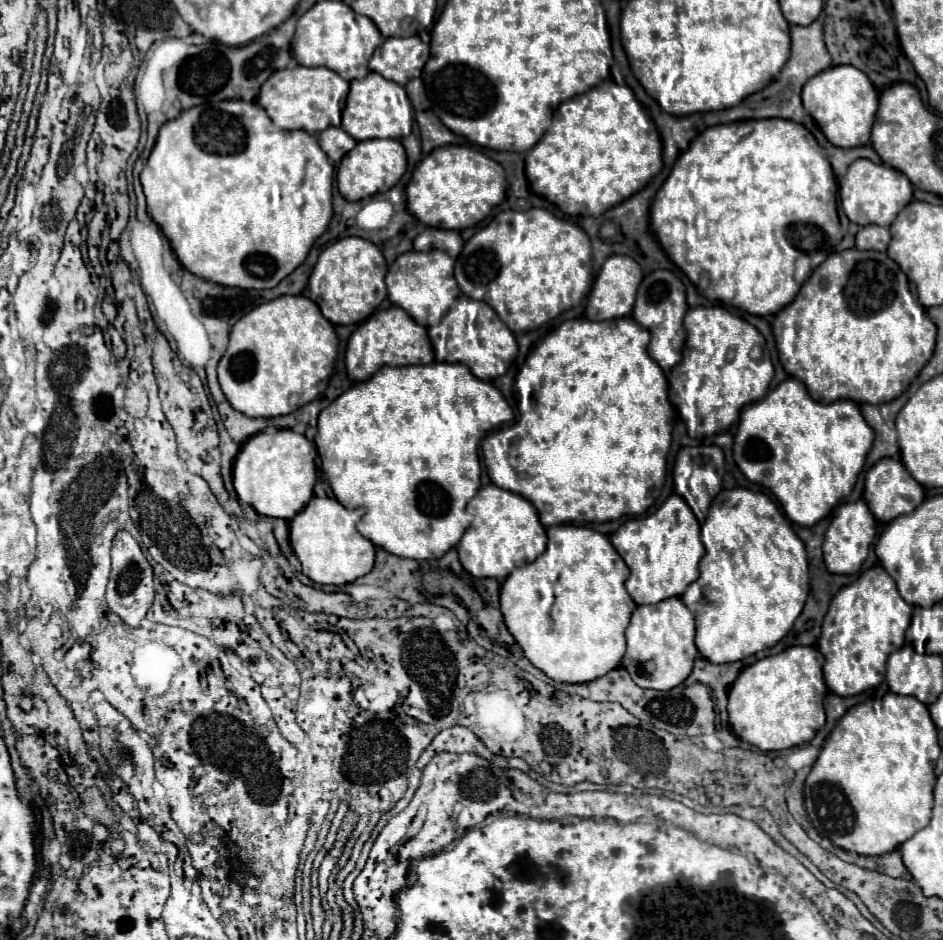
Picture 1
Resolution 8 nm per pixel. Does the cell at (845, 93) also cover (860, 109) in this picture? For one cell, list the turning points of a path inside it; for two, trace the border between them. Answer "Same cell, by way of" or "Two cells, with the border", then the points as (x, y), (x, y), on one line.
Same cell, by way of (852, 111)

